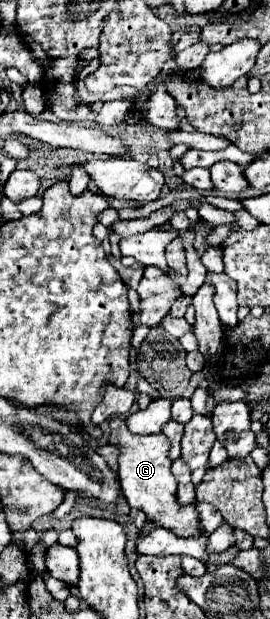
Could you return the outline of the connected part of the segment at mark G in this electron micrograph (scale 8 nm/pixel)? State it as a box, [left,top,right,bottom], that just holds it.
[109,420,201,538]

